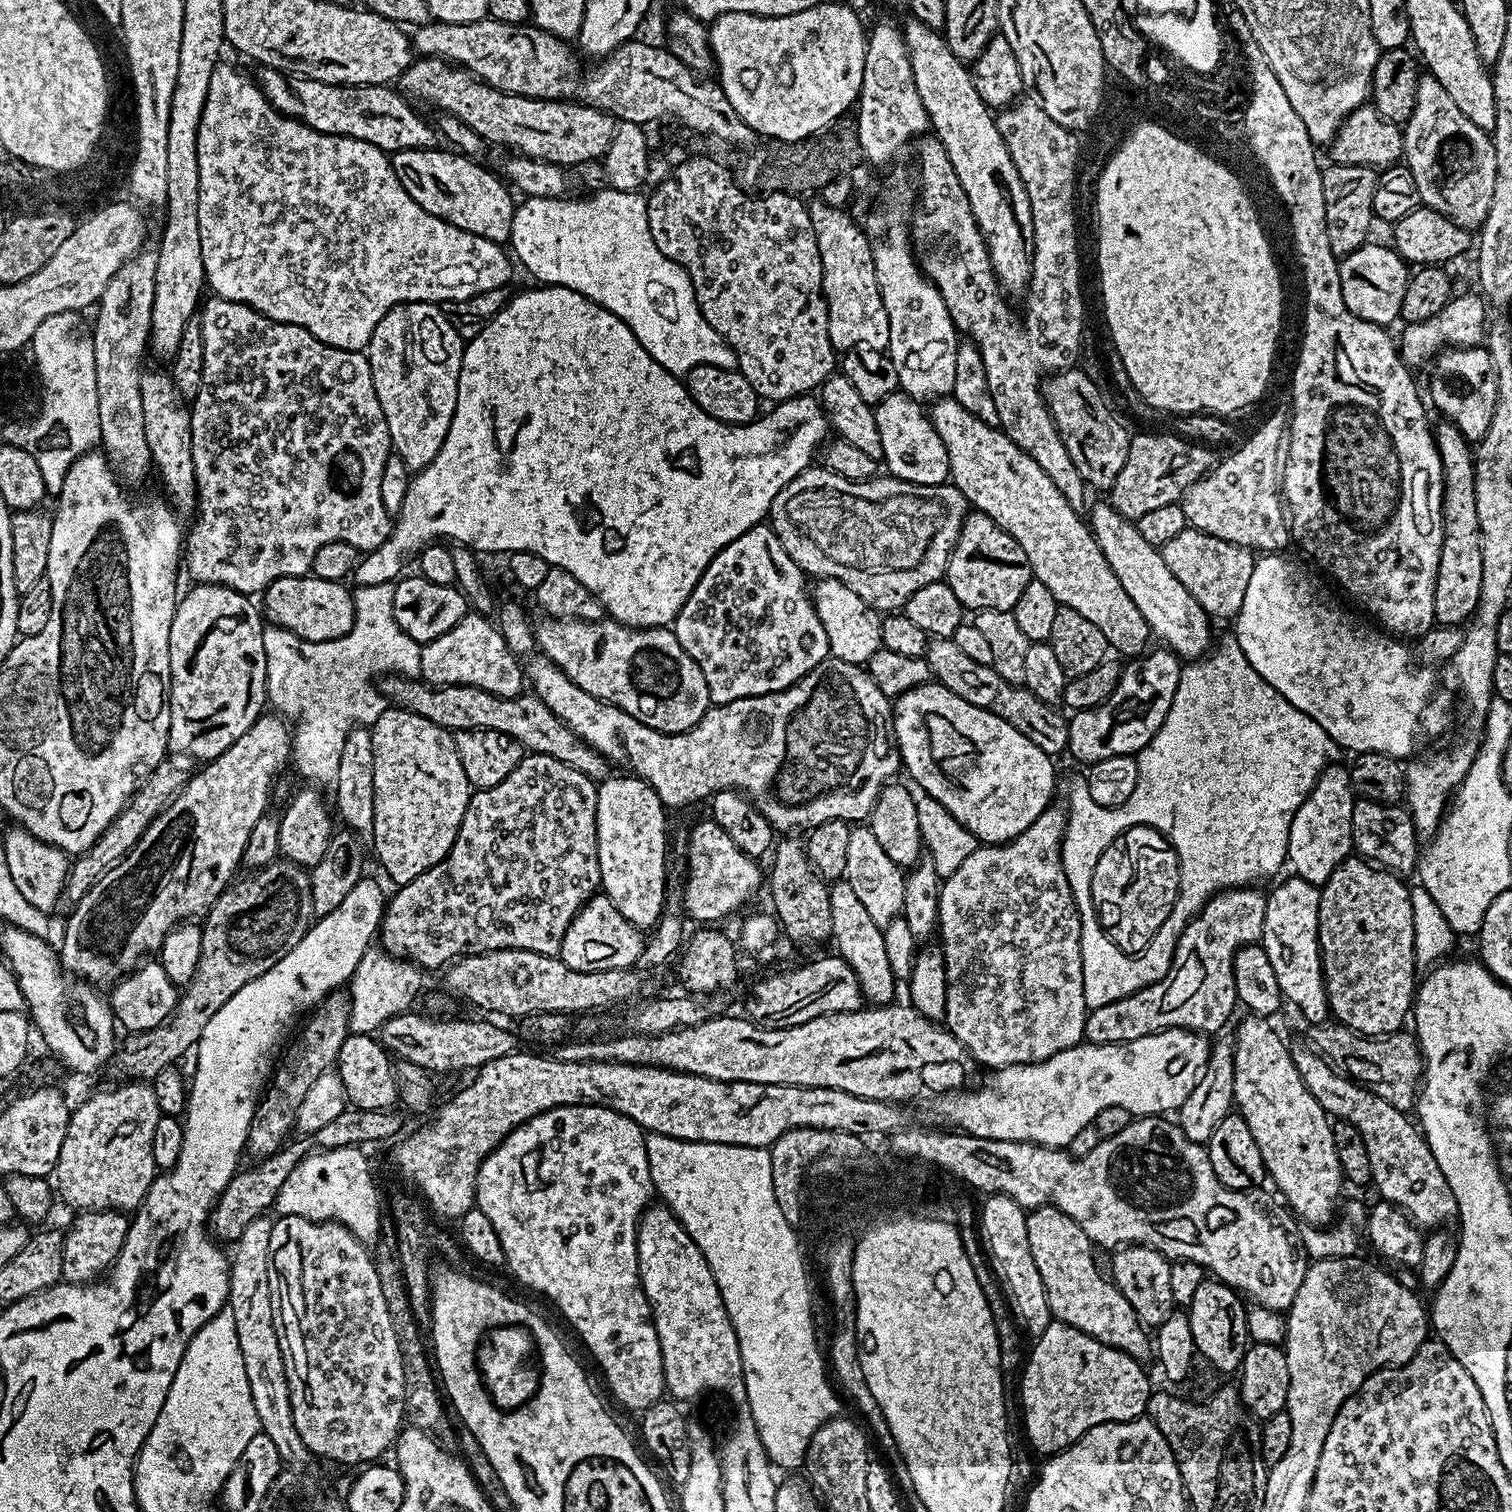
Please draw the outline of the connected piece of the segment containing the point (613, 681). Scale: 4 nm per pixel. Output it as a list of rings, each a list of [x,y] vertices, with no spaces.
[[[544,618],[535,625],[539,651],[586,694],[618,706],[654,730],[689,732],[710,707],[706,678],[682,650],[671,627],[626,628],[617,620],[591,622],[575,618]]]

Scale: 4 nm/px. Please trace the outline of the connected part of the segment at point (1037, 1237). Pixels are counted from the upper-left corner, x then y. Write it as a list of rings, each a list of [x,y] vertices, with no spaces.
[[[1034,1208],[1028,1212],[1026,1234],[1030,1254],[1034,1254],[1034,1266],[1038,1266],[1038,1274],[1042,1274],[1042,1286],[1053,1317],[1138,1361],[1147,1361],[1150,1356],[1149,1333],[1111,1279],[1104,1280],[1097,1275],[1091,1258],[1092,1239],[1084,1233],[1082,1226],[1057,1208]]]

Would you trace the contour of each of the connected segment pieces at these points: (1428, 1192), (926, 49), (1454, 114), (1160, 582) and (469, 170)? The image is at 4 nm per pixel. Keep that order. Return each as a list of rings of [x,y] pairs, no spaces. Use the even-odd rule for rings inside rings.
[[[1308,1046],[1303,1047],[1291,1049],[1294,1066],[1298,1070],[1306,1090],[1310,1090],[1310,1094],[1314,1094],[1318,1106],[1322,1106],[1329,1117],[1350,1122],[1350,1126],[1354,1126],[1358,1130],[1358,1134],[1362,1134],[1362,1142],[1366,1142],[1366,1150],[1370,1154],[1372,1184],[1380,1191],[1379,1199],[1389,1200],[1391,1204],[1399,1206],[1412,1219],[1413,1224],[1421,1230],[1436,1230],[1447,1225],[1444,1223],[1451,1216],[1453,1219],[1457,1215],[1456,1199],[1450,1190],[1450,1182],[1446,1182],[1446,1178],[1430,1150],[1428,1141],[1424,1139],[1423,1131],[1413,1121],[1413,1125],[1408,1121],[1409,1113],[1399,1112],[1394,1106],[1390,1106],[1390,1102],[1386,1102],[1386,1098],[1378,1098],[1378,1094],[1374,1094],[1370,1089],[1357,1084],[1355,1080],[1333,1068],[1319,1052]]]
[[[914,19],[903,25],[904,44],[908,47],[910,70],[914,74],[914,86],[918,90],[918,98],[922,98],[922,106],[928,115],[931,131],[937,140],[942,142],[946,154],[950,158],[950,166],[954,166],[954,174],[958,174],[958,182],[966,192],[970,210],[980,233],[984,235],[984,243],[988,246],[988,257],[992,263],[992,272],[996,282],[1005,293],[1023,293],[1032,279],[1032,211],[1030,198],[1026,194],[1026,186],[1022,186],[1022,178],[1010,158],[1010,150],[1006,150],[1006,142],[996,125],[996,116],[985,106],[982,98],[978,98],[978,90],[974,90],[974,82],[969,65],[965,61],[954,58],[947,40],[939,31],[927,28],[922,22]]]
[[[1431,73],[1417,77],[1411,116],[1402,128],[1403,163],[1414,177],[1421,203],[1450,217],[1468,231],[1479,229],[1489,212],[1497,174],[1497,155],[1489,133],[1474,126]],[[1476,173],[1478,190],[1476,191]]]
[[[1108,502],[1093,506],[1090,527],[1106,562],[1110,562],[1110,570],[1114,570],[1118,582],[1122,582],[1122,590],[1130,594],[1142,618],[1146,618],[1149,633],[1155,639],[1157,636],[1164,643],[1161,645],[1181,661],[1195,662],[1201,659],[1214,644],[1214,640],[1211,640],[1212,628],[1208,625],[1209,614],[1202,610],[1190,590],[1186,590],[1186,586],[1182,586],[1182,582],[1170,574],[1163,551],[1150,546],[1150,542],[1138,534],[1135,523],[1115,512]]]
[[[415,148],[391,153],[392,169],[398,182],[402,182],[406,194],[410,194],[410,198],[414,198],[414,202],[418,202],[418,206],[422,206],[422,210],[442,218],[448,224],[458,226],[458,230],[478,234],[501,246],[507,245],[511,238],[511,222],[517,207],[514,201],[512,202],[513,193],[510,191],[509,185],[497,173],[496,177],[494,173],[487,172],[483,168],[485,166],[483,163],[470,160],[467,156],[461,156],[452,150],[440,151],[430,148]]]

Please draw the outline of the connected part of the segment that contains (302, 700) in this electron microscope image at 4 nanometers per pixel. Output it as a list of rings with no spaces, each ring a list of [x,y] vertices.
[[[379,584],[378,586],[368,586],[366,588],[357,587],[354,592],[356,602],[356,626],[352,629],[349,636],[343,636],[341,640],[335,641],[334,646],[325,646],[322,644],[307,644],[305,640],[299,640],[292,632],[285,632],[283,628],[268,626],[264,629],[264,645],[266,646],[266,674],[268,675],[268,695],[267,703],[272,704],[277,713],[281,717],[287,718],[289,721],[296,720],[294,724],[294,739],[292,741],[291,767],[296,767],[296,772],[300,776],[305,776],[309,785],[315,786],[317,789],[331,789],[335,785],[338,778],[338,766],[341,761],[342,746],[346,743],[346,738],[356,728],[371,726],[376,723],[386,707],[386,701],[379,687],[374,683],[377,678],[383,677],[385,674],[395,674],[398,676],[407,676],[416,678],[420,676],[420,649],[421,645],[414,642],[414,638],[410,638],[398,626],[398,622],[394,622],[394,594],[392,584]]]

